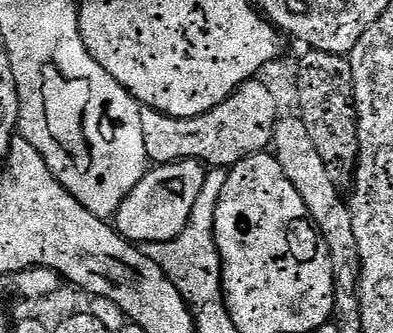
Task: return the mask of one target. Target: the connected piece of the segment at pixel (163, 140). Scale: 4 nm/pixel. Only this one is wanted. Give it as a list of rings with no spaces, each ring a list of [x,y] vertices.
[[[261,79],[244,81],[242,85],[240,85],[240,87],[238,87],[230,97],[228,97],[228,99],[226,99],[223,103],[219,103],[219,107],[215,107],[211,111],[207,111],[198,117],[166,117],[164,113],[154,113],[152,111],[145,111],[142,112],[142,114],[141,141],[143,144],[145,144],[146,155],[153,160],[153,163],[156,163],[157,165],[167,165],[174,161],[200,161],[201,164],[206,167],[212,167],[212,165],[225,165],[224,167],[232,167],[245,157],[250,157],[250,155],[253,153],[260,153],[268,150],[270,148],[269,140],[271,140],[273,137],[273,124],[276,123],[277,117],[279,118],[278,104],[274,90],[269,90],[268,87],[261,82]]]

